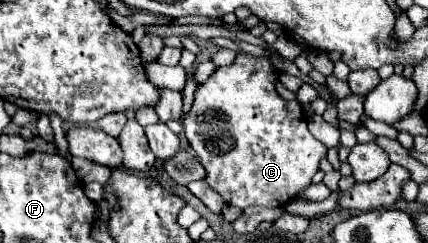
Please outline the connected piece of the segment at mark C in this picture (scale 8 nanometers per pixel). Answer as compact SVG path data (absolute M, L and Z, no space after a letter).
M242 54L242 56L236 56L236 62L232 66L226 66L226 68L218 68L204 84L198 86L196 90L196 98L194 98L194 106L192 110L188 112L188 116L184 118L184 132L186 132L186 138L192 146L192 150L196 152L196 156L200 158L200 164L206 168L206 182L210 188L214 188L226 204L232 204L232 206L238 206L238 208L248 208L252 204L258 204L258 206L268 206L268 208L276 208L276 206L284 206L288 204L302 188L306 188L308 184L312 184L312 176L318 172L318 166L320 166L320 160L326 156L326 146L322 142L318 142L310 132L308 132L308 126L306 126L306 116L302 112L302 106L298 102L288 102L284 98L278 96L274 84L276 84L276 70L274 66L266 60L266 58L254 58L254 56L248 56L248 54Z

